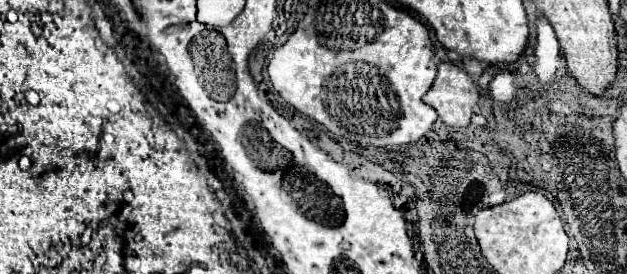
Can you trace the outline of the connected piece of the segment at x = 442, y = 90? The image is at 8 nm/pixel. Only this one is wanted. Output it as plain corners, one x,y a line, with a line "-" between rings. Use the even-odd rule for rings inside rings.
450,61
438,63
438,75
430,91
424,95
440,119
450,127
466,127
480,101
480,91
472,77

